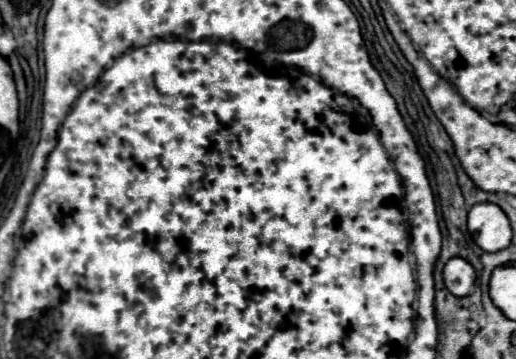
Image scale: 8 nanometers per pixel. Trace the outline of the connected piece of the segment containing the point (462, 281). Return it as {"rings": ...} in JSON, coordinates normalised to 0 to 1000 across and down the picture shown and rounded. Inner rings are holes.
{"rings":[[[876,719],[860,741],[860,791],[880,825],[907,825],[919,802],[922,758],[915,735],[899,719]]]}

